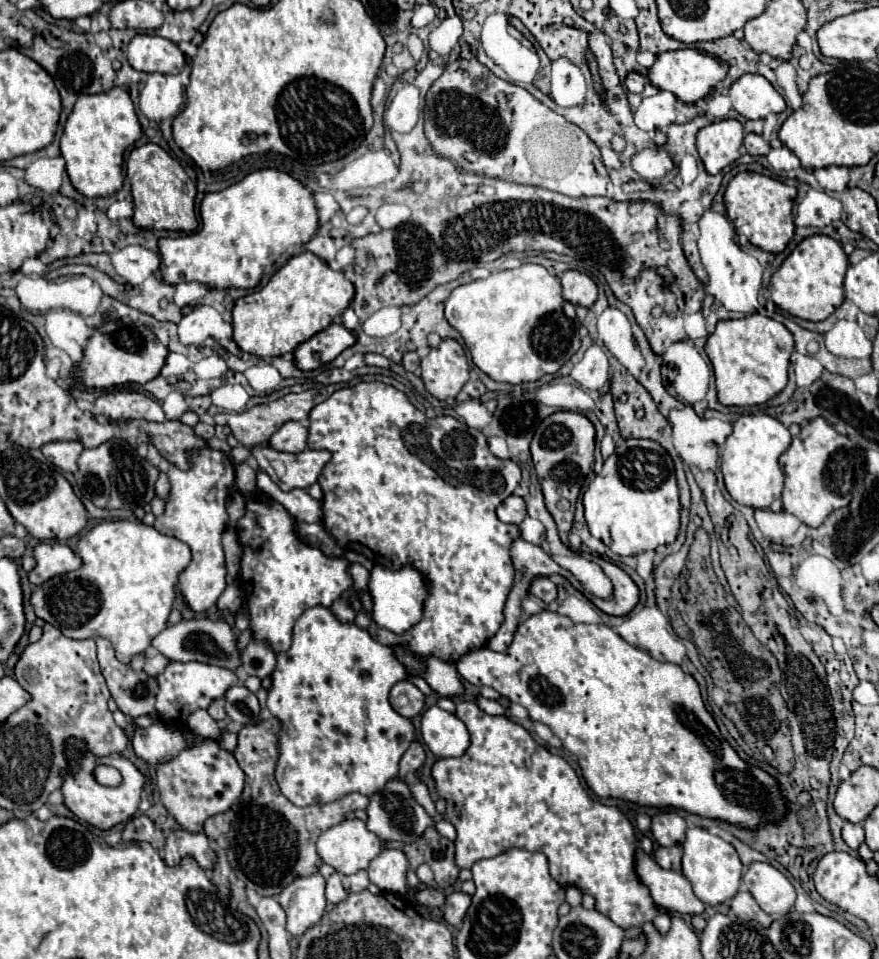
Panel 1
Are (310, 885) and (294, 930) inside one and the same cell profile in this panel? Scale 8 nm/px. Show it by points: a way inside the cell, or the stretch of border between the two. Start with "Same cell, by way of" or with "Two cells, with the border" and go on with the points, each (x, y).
Same cell, by way of (306, 908)

